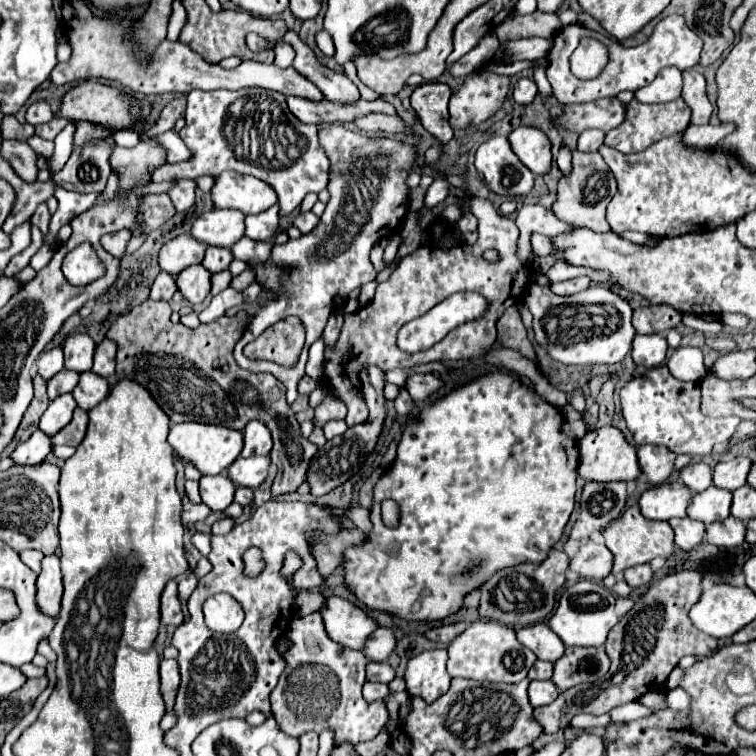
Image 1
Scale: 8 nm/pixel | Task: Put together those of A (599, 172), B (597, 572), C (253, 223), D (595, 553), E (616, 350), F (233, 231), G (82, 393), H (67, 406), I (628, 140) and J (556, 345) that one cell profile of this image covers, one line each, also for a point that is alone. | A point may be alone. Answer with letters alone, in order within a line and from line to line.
A
B D
C
E J
F
G
H
I

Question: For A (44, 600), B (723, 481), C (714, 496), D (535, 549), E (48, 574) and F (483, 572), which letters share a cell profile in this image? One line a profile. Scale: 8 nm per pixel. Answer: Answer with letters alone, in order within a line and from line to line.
A E
B
C
D F

